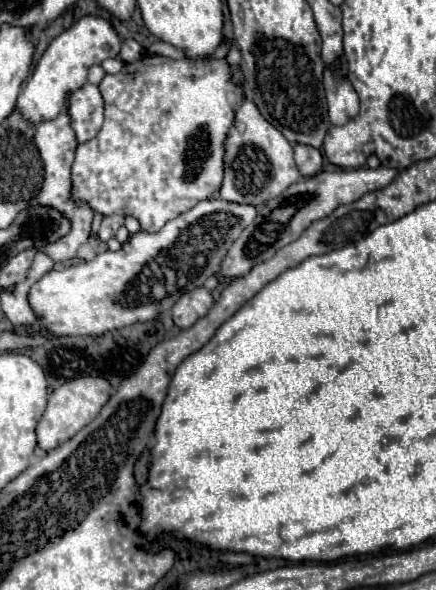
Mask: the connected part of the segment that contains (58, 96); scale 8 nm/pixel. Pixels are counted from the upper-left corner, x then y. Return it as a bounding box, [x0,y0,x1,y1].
[17,16,121,126]

